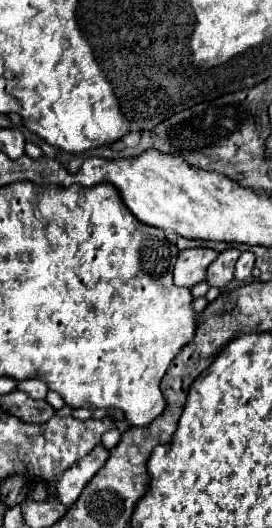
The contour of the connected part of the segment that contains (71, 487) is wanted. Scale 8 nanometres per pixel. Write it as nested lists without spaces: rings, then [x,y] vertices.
[[[98,444],[98,448],[94,448],[94,452],[90,452],[90,456],[86,456],[84,460],[78,460],[78,464],[74,464],[74,468],[66,470],[66,476],[62,476],[62,480],[58,480],[58,500],[66,506],[72,506],[82,490],[88,486],[90,478],[102,468],[102,464],[108,458],[108,450]]]

